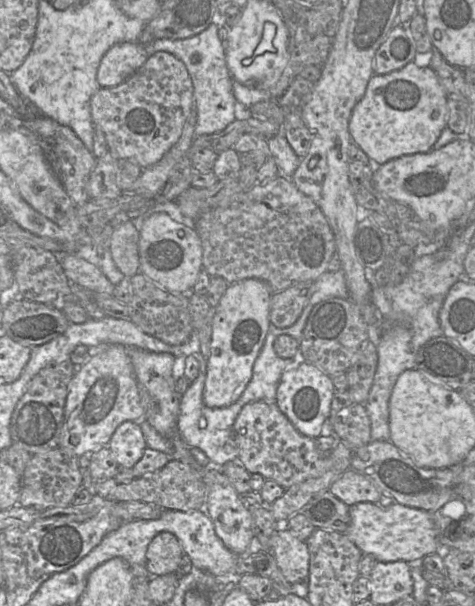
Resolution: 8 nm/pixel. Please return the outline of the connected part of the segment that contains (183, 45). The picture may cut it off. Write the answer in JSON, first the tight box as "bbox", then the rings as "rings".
{"bbox":[146,22,237,140],"rings":[[[212,22],[204,31],[192,37],[156,39],[146,45],[149,54],[158,51],[169,52],[185,64],[192,79],[197,108],[194,140],[203,135],[220,132],[235,120],[237,100],[233,93],[233,78],[226,64],[224,44],[218,36],[218,28]]]}

